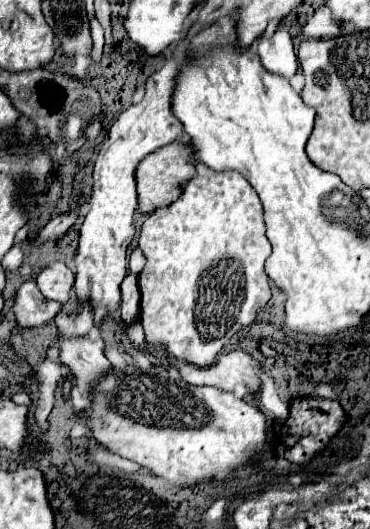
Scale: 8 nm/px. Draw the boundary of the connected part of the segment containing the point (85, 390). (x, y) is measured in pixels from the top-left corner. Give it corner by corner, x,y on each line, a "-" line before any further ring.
93,335
59,339
59,361
71,369
77,379
77,387
85,397
91,393
93,381
111,369
107,357
103,355
103,347
103,339

